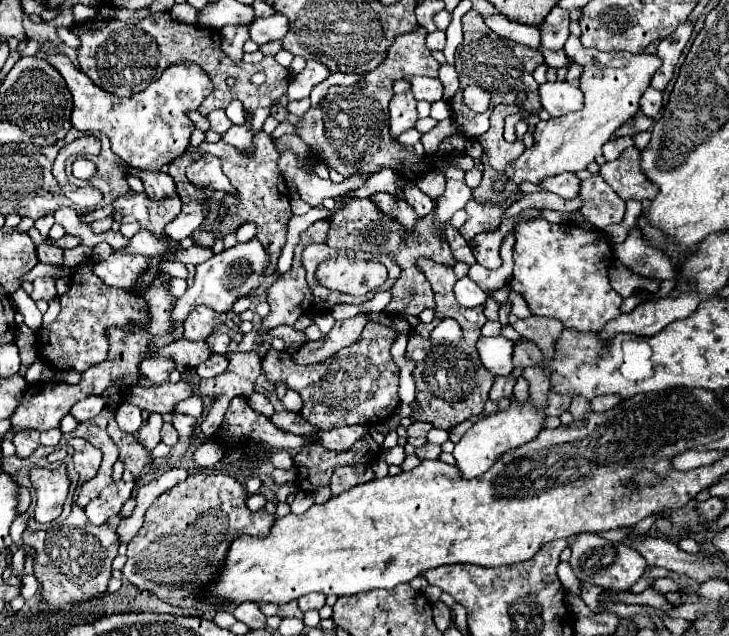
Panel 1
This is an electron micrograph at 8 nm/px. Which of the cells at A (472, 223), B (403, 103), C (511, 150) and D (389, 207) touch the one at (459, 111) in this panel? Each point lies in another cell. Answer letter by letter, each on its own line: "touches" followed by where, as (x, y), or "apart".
A: apart
B: apart
C: touches (487, 130)
D: apart

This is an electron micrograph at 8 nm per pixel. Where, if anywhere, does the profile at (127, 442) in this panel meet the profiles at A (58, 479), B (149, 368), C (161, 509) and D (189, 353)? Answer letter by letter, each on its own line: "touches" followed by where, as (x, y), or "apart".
A: apart
B: apart
C: apart
D: apart

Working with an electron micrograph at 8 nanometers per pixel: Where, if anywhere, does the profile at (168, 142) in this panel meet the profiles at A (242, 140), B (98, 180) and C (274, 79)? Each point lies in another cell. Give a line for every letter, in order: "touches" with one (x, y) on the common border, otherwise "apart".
A: apart
B: touches (113, 151)
C: touches (153, 81)

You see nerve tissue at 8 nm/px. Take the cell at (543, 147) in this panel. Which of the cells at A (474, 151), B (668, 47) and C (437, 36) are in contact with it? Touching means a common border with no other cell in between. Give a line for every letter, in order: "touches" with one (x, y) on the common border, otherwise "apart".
A: apart
B: touches (657, 70)
C: apart

